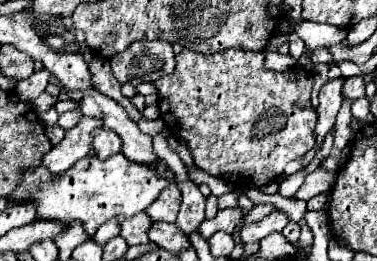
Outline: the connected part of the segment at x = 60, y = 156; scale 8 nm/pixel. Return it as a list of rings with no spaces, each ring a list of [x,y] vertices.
[[[83,117],[73,129],[65,133],[65,139],[55,145],[45,157],[43,167],[51,169],[51,173],[65,173],[75,165],[79,159],[83,159],[91,149],[91,131],[101,127],[101,121],[95,117]]]

